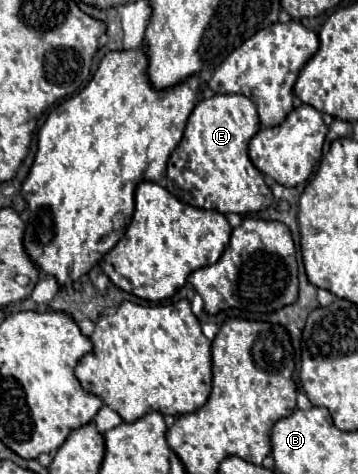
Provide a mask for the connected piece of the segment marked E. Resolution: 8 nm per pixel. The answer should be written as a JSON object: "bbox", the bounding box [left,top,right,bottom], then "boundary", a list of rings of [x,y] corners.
{"bbox":[165,93,273,215],"boundary":[[[217,93],[209,99],[201,99],[191,111],[183,139],[167,163],[165,187],[187,205],[215,209],[223,215],[245,215],[267,209],[273,201],[271,189],[265,185],[263,173],[255,169],[247,155],[247,145],[257,131],[259,115],[249,97]]]}

